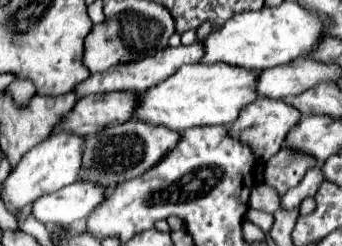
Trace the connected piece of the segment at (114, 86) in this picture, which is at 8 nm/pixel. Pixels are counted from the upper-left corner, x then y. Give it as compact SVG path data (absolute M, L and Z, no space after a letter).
M194 41L188 47L186 45L168 47L168 49L158 51L152 57L144 57L144 59L132 61L128 65L118 65L118 67L114 67L110 71L90 75L82 85L78 85L76 93L78 95L90 95L90 93L108 93L108 91L146 91L146 89L150 89L150 85L158 85L158 81L166 81L166 77L174 75L174 71L178 71L182 65L200 63L202 53L204 53L204 49L202 49L200 41Z

